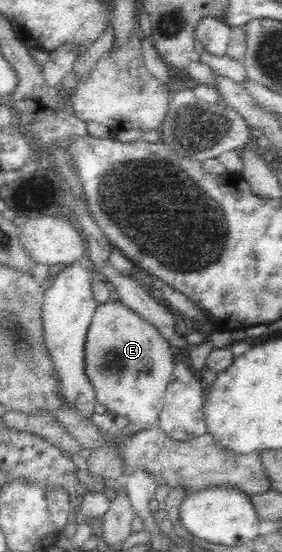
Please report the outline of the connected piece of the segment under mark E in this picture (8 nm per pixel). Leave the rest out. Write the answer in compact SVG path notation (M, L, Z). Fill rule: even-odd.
M119 299L98 304L91 319L83 345L83 370L87 381L93 384L95 401L105 406L107 413L121 415L130 423L141 425L141 429L158 426L158 419L164 406L164 395L173 371L175 349L162 333L147 323L138 313L129 309Z

